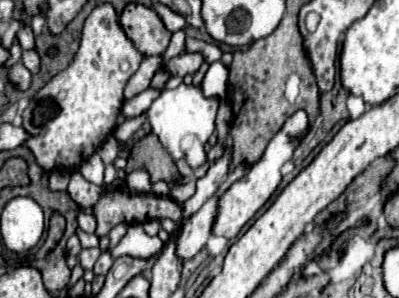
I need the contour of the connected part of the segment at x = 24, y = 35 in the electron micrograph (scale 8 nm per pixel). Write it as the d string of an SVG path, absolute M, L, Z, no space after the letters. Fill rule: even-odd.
M30 25L22 26L17 34L17 39L23 50L35 49L35 36Z

